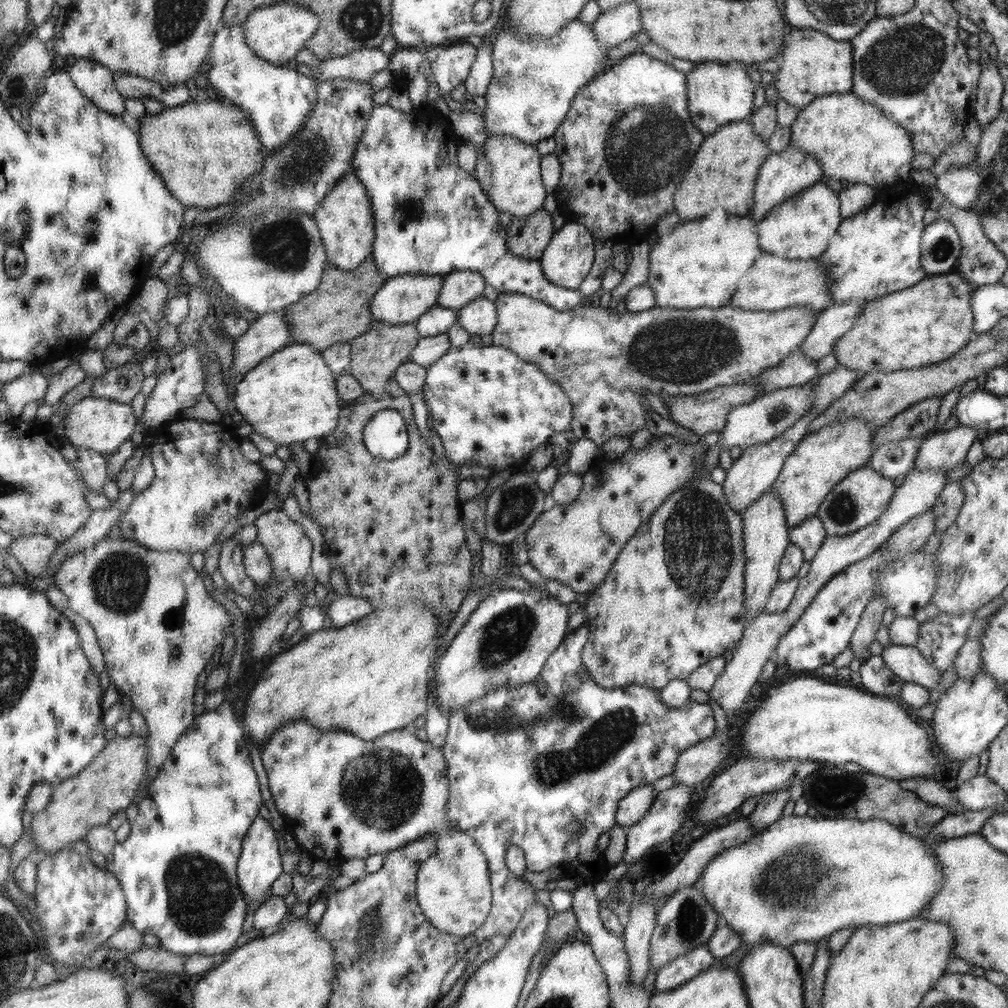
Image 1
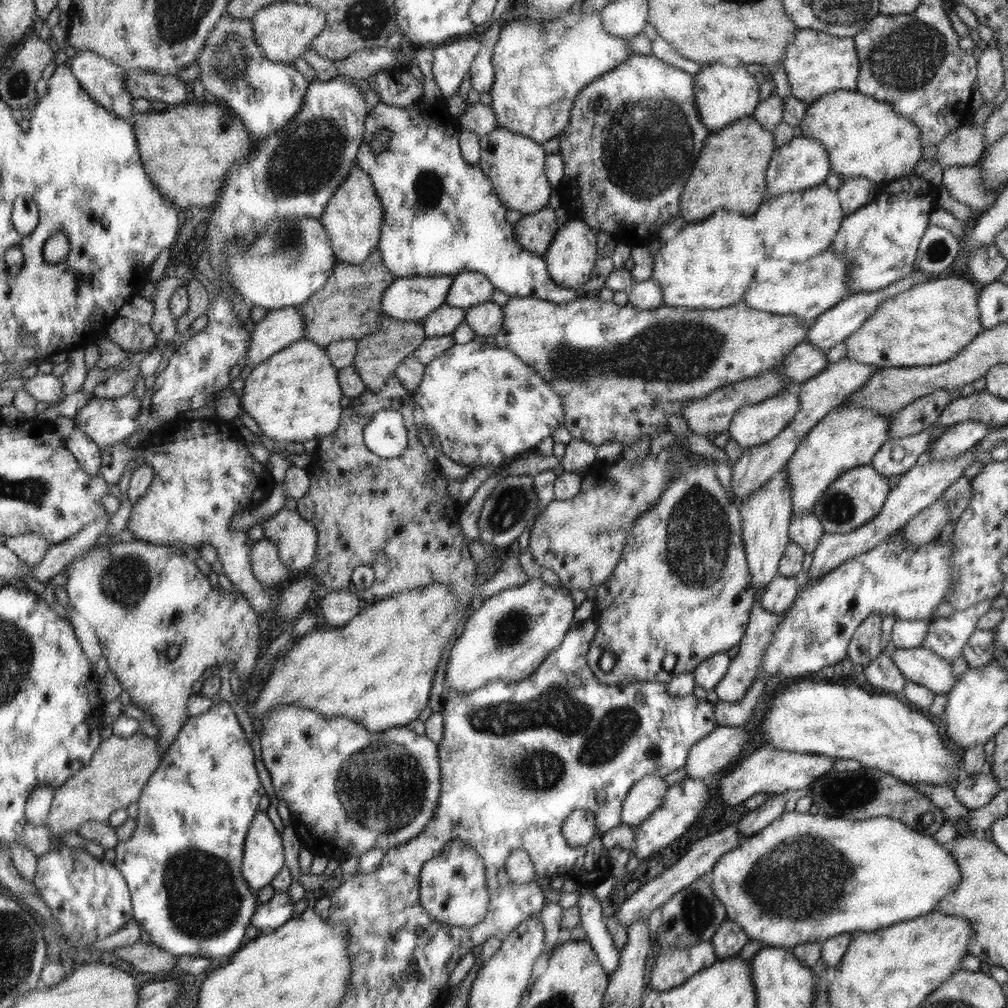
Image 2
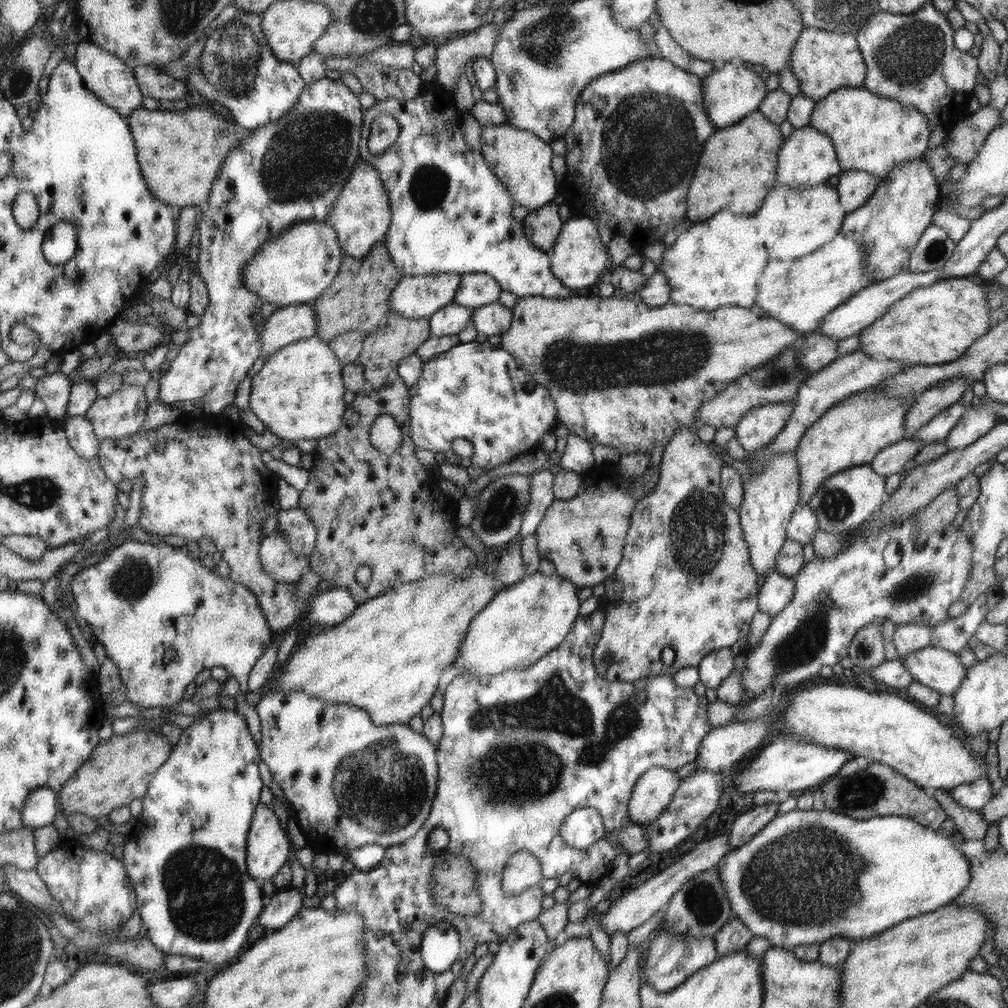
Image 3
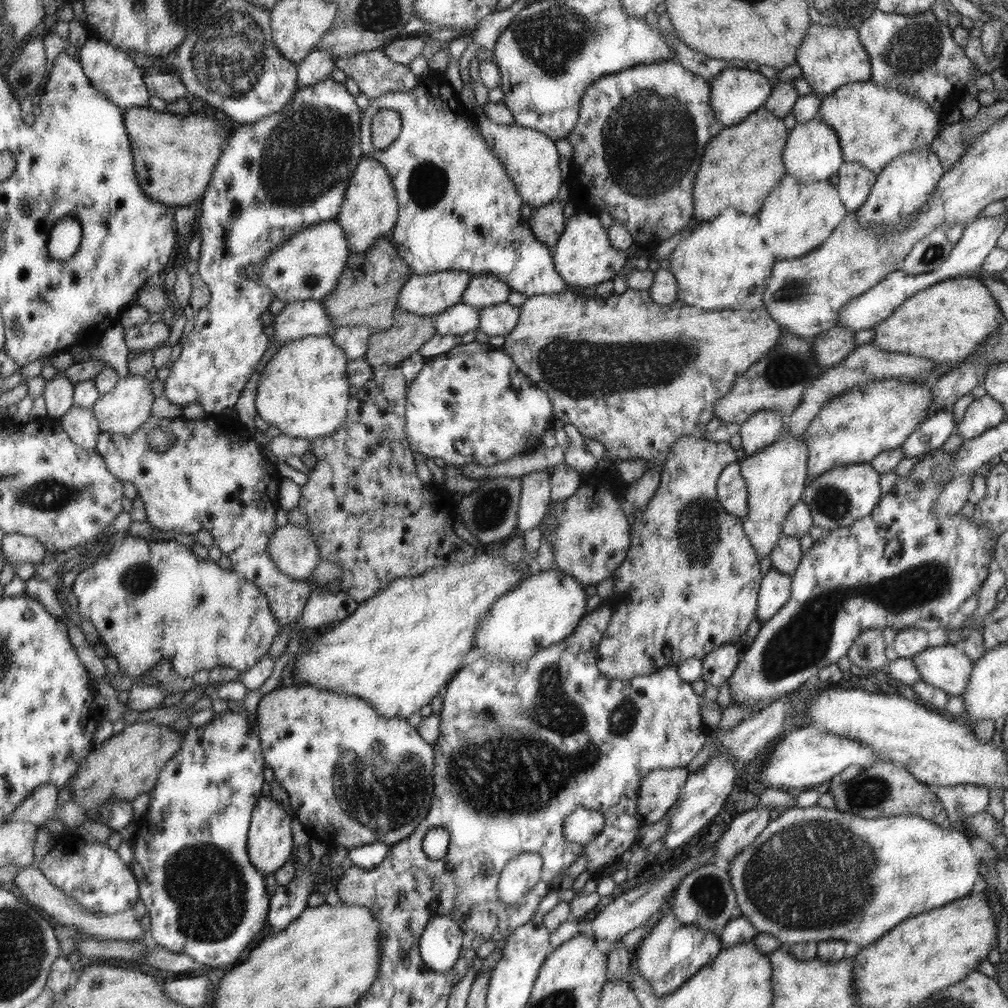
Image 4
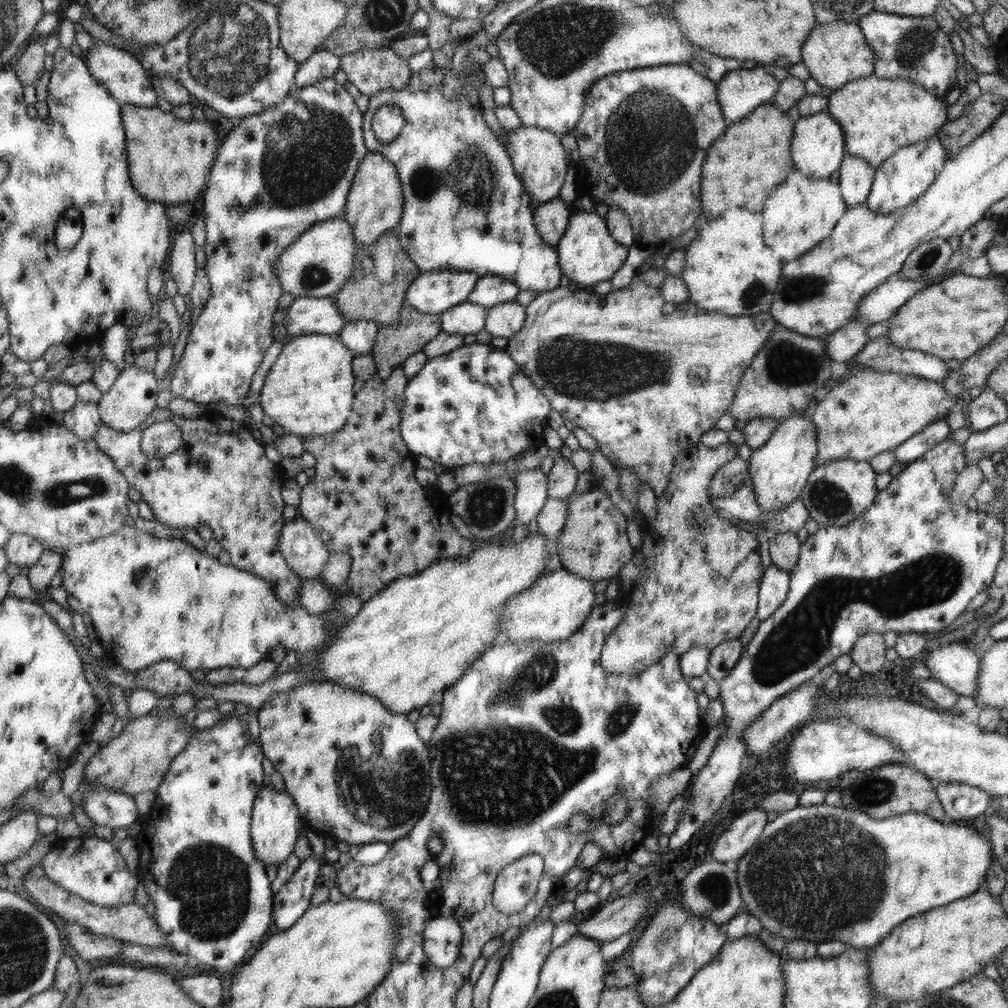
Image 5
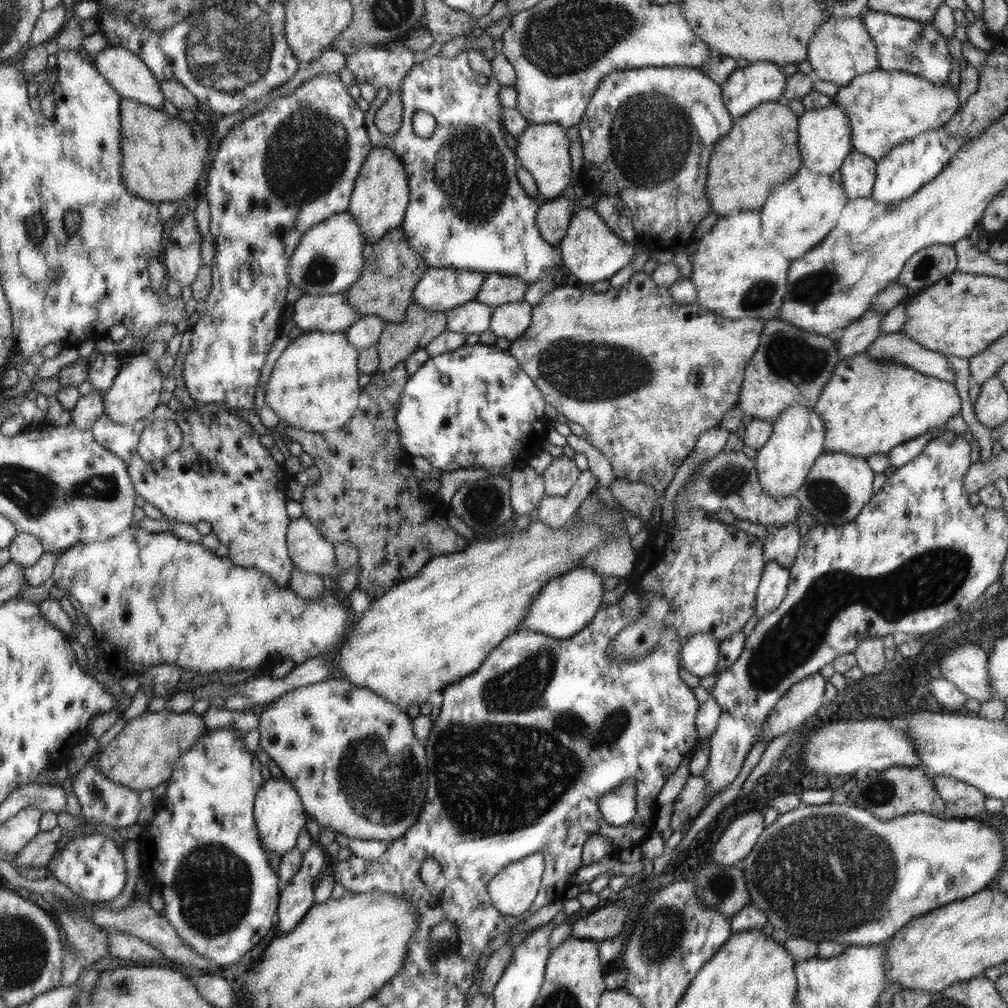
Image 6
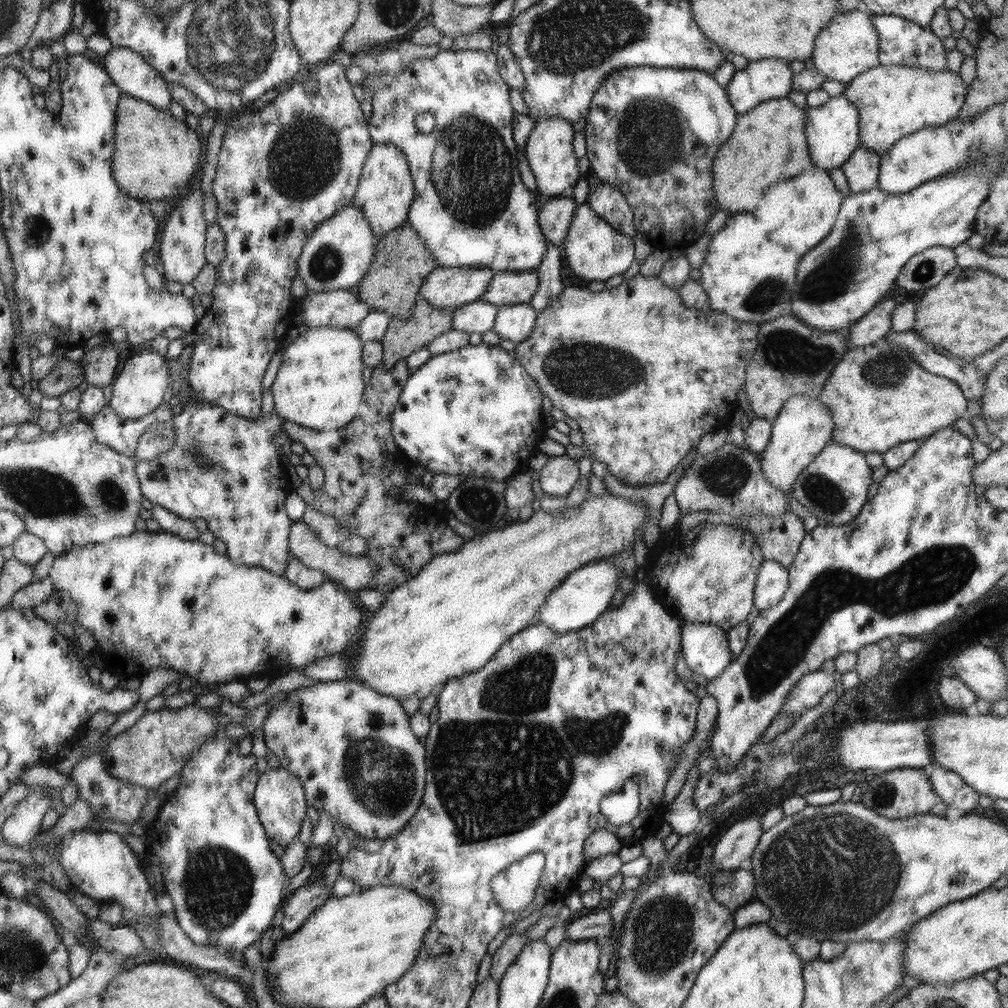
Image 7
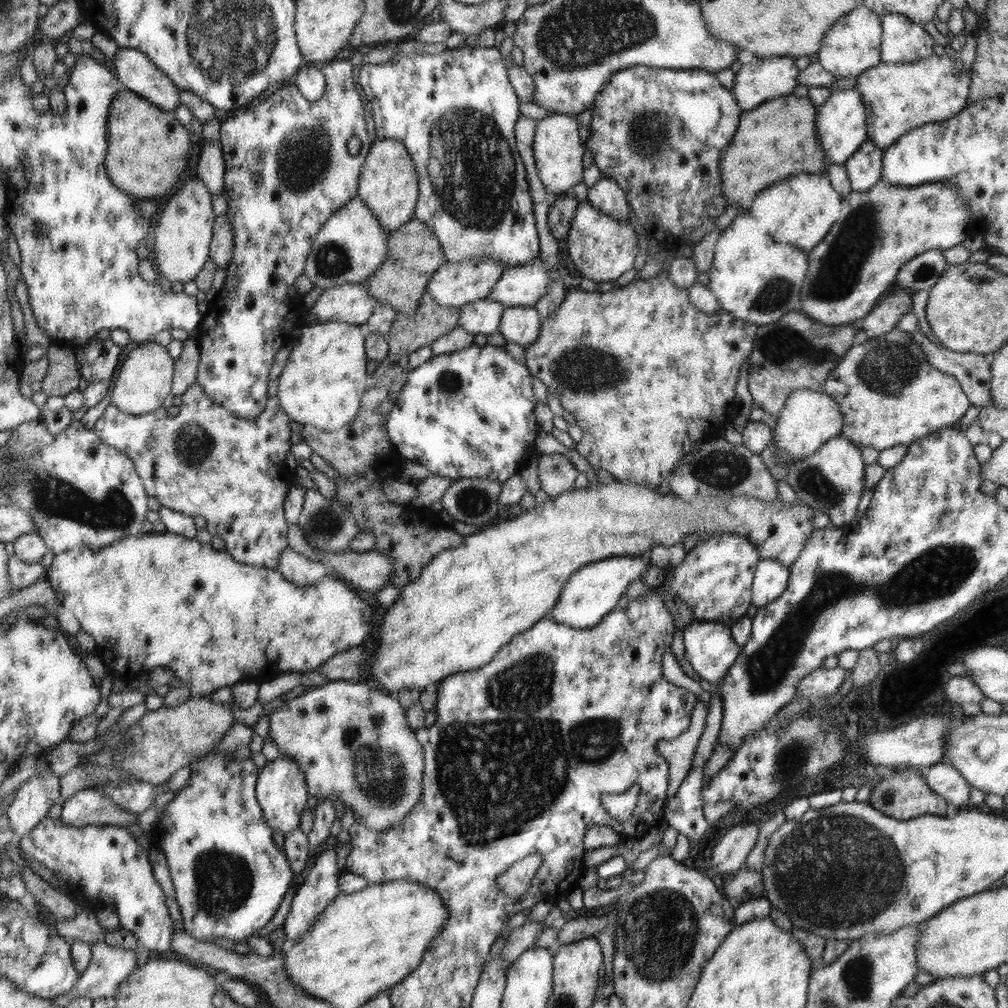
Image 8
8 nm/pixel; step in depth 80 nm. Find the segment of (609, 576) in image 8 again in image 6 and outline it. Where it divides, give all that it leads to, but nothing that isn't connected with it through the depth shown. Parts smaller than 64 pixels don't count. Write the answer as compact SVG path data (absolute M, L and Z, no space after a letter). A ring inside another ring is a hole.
M580 566L559 577L554 577L539 593L535 594L535 597L531 598L530 605L527 606L526 618L518 630L524 628L539 631L552 638L574 637L594 620L599 608L605 606L602 595L606 590L602 588L602 579L603 575L598 571Z

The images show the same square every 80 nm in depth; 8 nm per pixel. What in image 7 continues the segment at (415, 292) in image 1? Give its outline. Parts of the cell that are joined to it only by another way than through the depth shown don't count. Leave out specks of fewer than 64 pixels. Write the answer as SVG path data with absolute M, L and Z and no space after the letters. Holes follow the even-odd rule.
M438 267L428 274L419 297L436 308L456 309L480 301L496 272L492 269Z

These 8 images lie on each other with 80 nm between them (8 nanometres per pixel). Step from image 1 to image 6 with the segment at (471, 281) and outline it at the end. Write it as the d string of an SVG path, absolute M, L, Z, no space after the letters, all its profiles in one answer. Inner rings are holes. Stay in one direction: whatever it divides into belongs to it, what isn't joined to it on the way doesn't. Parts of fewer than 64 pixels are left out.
M493 273L487 276L475 300L491 307L507 305L524 301L528 288L530 284L520 278Z

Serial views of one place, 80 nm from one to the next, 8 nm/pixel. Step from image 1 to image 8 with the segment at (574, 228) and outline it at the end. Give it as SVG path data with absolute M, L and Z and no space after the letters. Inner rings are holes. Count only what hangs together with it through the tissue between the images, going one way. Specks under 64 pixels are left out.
M587 201L579 203L566 237L568 254L576 269L583 277L600 283L616 281L626 271L634 268L639 249L638 241L630 220L612 219L612 216L604 215L604 212L592 207Z

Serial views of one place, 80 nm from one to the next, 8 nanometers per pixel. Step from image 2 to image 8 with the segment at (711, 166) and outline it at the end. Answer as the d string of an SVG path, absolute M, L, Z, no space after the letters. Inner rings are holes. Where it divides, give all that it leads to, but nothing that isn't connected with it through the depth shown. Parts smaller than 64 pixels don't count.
M792 93L766 101L756 109L744 111L739 128L719 162L723 194L726 194L729 206L740 207L748 212L748 208L755 203L756 194L762 192L764 188L792 175L827 170L828 164L831 163L827 162L824 151L821 149L823 146L817 137L819 134L815 131L816 109L810 98L796 98Z

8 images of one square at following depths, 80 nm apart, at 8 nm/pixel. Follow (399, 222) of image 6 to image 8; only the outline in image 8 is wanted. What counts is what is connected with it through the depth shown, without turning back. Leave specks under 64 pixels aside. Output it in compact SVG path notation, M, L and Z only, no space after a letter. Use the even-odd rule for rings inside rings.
M388 138L371 146L359 177L357 196L375 212L376 219L387 228L387 232L399 230L400 226L415 218L419 202L419 175L411 153L402 142Z

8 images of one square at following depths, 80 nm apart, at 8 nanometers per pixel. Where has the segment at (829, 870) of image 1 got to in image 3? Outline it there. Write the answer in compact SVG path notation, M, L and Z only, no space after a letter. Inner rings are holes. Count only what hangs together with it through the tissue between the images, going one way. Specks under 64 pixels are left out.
M814 809L798 810L786 814L779 814L762 831L745 845L732 849L728 855L724 855L724 862L719 867L719 877L722 888L727 894L732 912L736 919L741 920L754 936L762 936L770 942L772 947L780 947L791 951L795 946L824 942L834 937L847 938L860 941L872 938L874 935L892 928L904 920L914 918L920 914L938 910L941 906L952 902L967 886L970 878L969 859L965 857L961 849L954 847L950 841L950 835L942 835L940 831L934 831L928 827L922 827L919 823L900 816L874 817L870 819L854 819L844 814L834 814L830 810L816 812Z

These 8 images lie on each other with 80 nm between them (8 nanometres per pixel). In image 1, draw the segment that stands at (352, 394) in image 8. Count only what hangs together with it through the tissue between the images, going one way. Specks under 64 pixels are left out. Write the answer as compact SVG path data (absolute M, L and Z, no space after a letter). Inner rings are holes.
M292 343L234 381L234 409L242 414L244 423L252 426L253 432L276 445L288 447L294 442L320 440L333 434L341 413L335 377L322 352L314 351L308 344Z

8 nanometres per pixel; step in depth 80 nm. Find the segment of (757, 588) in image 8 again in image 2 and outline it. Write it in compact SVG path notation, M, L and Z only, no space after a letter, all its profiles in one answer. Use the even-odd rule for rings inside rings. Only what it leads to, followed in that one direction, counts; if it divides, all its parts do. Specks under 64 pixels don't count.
M777 574L771 584L761 593L759 604L764 610L782 615L791 607L799 595L800 586L796 577Z

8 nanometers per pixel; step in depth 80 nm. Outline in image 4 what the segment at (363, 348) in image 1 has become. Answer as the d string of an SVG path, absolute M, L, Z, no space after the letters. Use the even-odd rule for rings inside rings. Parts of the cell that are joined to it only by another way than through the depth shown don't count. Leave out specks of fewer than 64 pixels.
M397 308L394 312L395 324L389 330L375 330L370 336L368 350L364 353L366 362L371 366L371 381L380 384L389 368L398 367L411 354L418 353L438 331L435 329L435 316L420 316L411 311Z

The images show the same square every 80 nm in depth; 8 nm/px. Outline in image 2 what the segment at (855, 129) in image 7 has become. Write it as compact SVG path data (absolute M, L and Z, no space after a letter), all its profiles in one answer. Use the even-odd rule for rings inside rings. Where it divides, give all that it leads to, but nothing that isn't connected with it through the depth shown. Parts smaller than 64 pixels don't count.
M797 134L788 144L776 149L766 172L767 199L778 197L788 191L806 190L821 185L828 174L832 173L828 153L823 144Z

